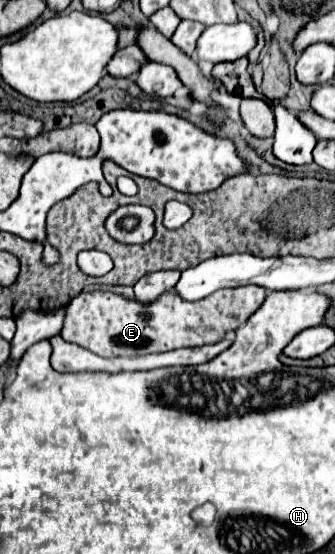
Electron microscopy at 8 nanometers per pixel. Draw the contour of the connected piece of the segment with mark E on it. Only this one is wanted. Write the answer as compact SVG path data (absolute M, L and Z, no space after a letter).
M245 285L237 289L221 289L201 301L181 301L173 289L157 297L157 301L141 303L125 299L119 293L89 291L79 293L67 305L67 317L61 337L77 343L99 357L137 357L163 353L179 347L201 347L225 339L237 331L265 301L267 289Z

